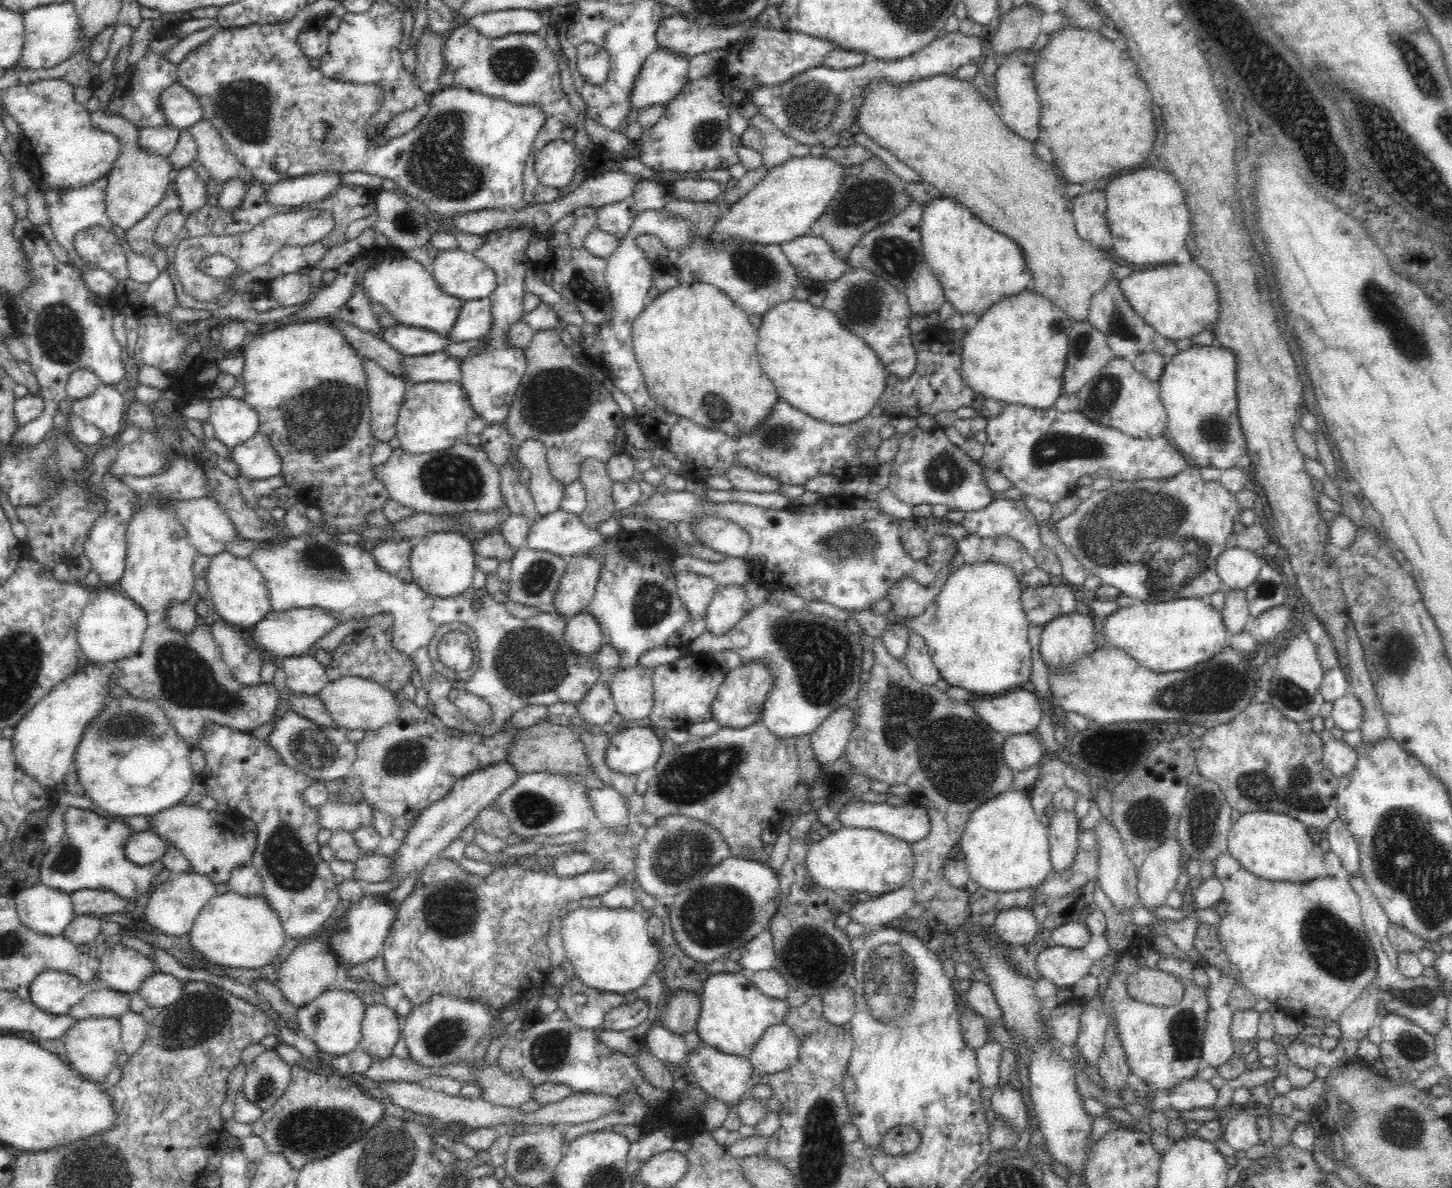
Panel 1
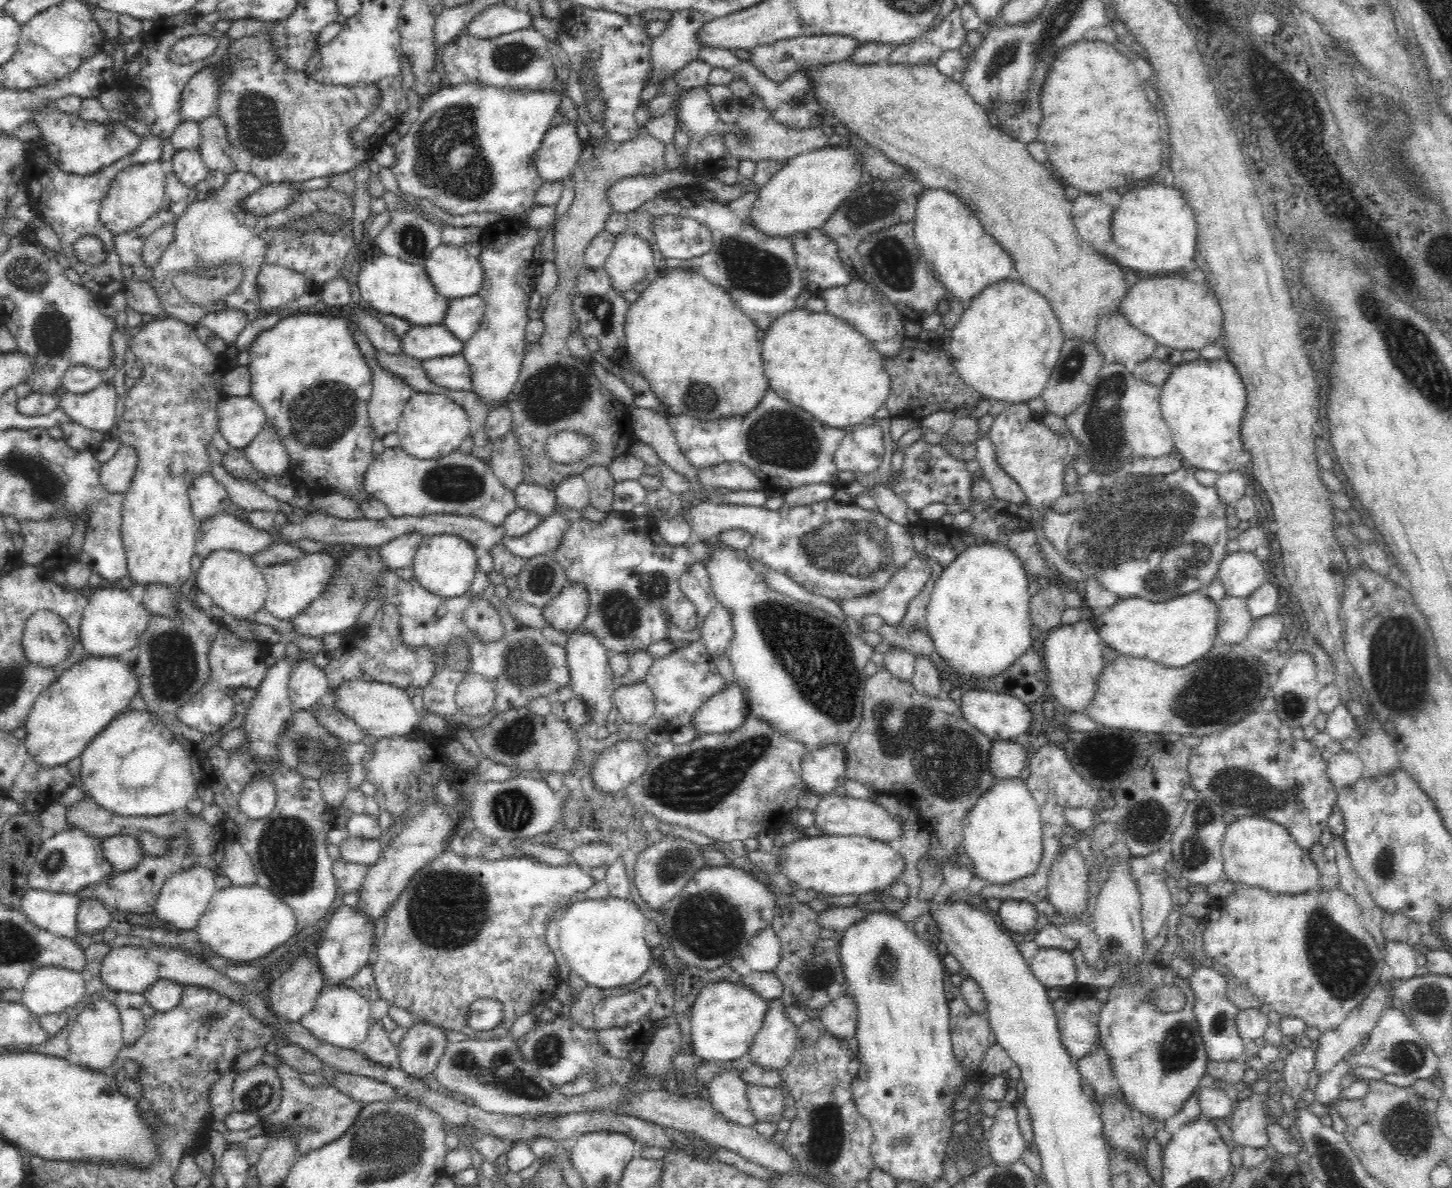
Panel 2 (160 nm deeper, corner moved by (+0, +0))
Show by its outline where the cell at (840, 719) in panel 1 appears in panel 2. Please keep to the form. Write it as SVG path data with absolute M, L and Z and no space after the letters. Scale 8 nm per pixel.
M840 745L808 750L800 768L806 790L817 796L834 793L847 779L847 763L844 747Z

